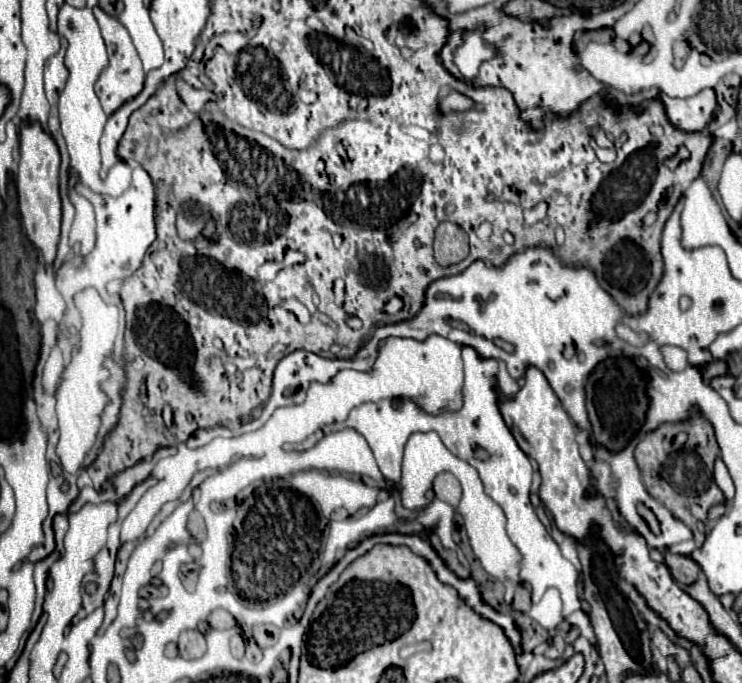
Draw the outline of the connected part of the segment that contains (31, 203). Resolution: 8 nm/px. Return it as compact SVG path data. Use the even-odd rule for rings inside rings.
M22 121L20 123L20 161L18 161L18 203L22 213L22 223L28 239L40 249L40 257L46 263L52 263L56 257L56 245L60 239L60 195L58 195L58 167L60 153L50 137L42 129L38 121Z

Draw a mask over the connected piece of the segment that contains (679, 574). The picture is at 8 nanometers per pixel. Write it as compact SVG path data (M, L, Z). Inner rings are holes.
M664 553L666 557L666 565L672 573L672 577L682 583L682 585L692 585L700 573L698 563L692 557L684 557L684 555L674 555L674 553Z

